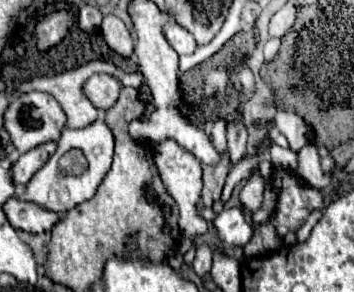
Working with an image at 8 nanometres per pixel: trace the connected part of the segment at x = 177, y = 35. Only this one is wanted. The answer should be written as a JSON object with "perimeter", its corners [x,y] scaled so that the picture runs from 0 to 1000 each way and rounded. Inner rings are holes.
{"perimeter":[[[480,75],[469,89],[469,130],[475,130],[475,144],[486,151],[486,164],[503,185],[542,185],[554,171],[548,123],[525,96],[514,96],[508,82],[497,82],[497,75]]]}

